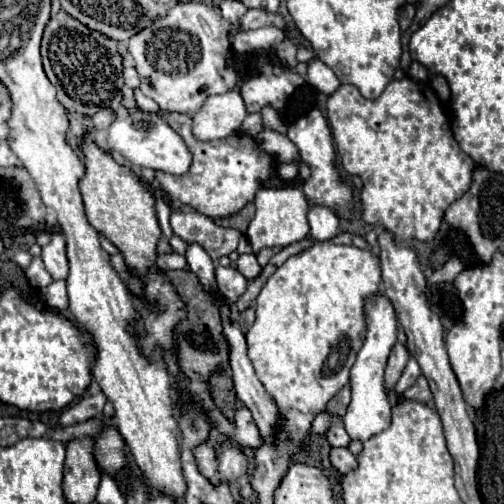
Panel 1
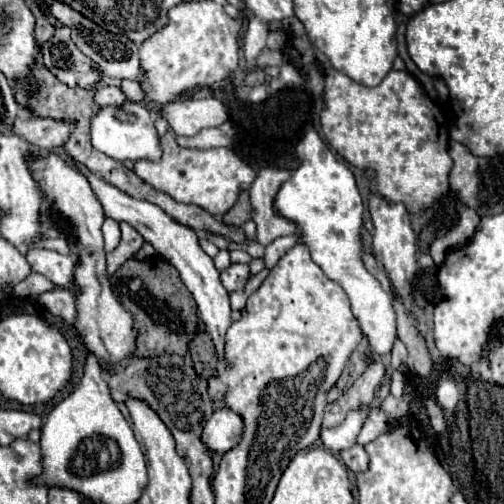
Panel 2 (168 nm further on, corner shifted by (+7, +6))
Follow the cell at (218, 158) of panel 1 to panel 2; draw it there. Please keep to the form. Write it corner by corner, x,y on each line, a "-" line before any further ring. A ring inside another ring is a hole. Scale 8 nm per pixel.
165,134
161,138
161,160
137,160
133,172
155,190
161,190
183,204
197,204
205,208
215,218
223,214
237,202
239,190
247,190
253,182
255,170
230,147
209,148
209,150
181,150
175,142
175,134

